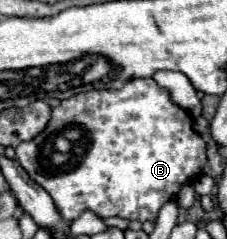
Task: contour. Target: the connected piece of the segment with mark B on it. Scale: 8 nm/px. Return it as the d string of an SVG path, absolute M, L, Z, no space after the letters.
M139 78L139 80L129 80L121 90L91 90L91 92L75 94L75 96L63 100L57 108L53 108L53 114L51 114L51 120L49 120L47 128L39 136L35 136L35 138L31 138L31 140L27 140L27 142L17 146L17 162L31 176L31 180L35 180L41 188L45 188L49 192L49 196L53 198L57 210L61 212L61 216L67 222L73 222L85 210L91 210L99 218L121 216L121 218L127 218L127 220L139 220L139 222L147 222L149 220L149 222L155 222L161 206L171 202L171 200L175 200L177 192L181 190L181 186L185 182L191 182L191 180L201 176L203 166L207 164L207 148L205 148L203 138L193 130L193 118L189 116L189 112L183 112L183 108L177 106L171 100L169 90L161 88L153 78Z

